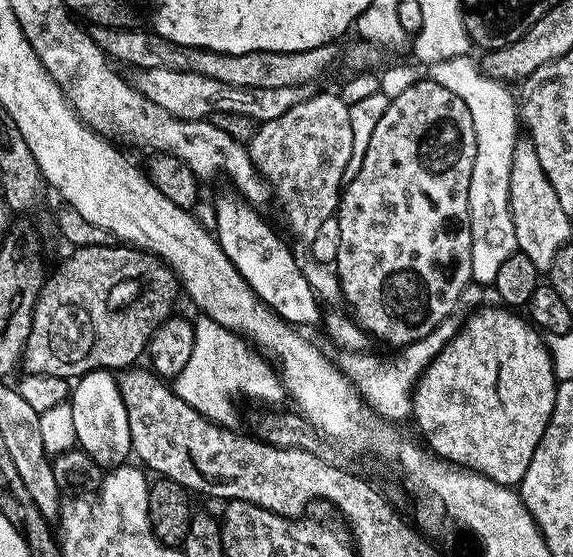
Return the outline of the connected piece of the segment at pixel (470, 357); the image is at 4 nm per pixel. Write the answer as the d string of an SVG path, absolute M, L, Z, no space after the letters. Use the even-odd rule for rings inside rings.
M501 305L478 306L472 313L474 315L464 316L463 322L457 331L457 335L439 352L434 359L427 364L425 371L418 377L416 386L413 388L412 400L412 422L417 422L417 427L421 430L424 446L436 458L452 463L458 467L463 467L471 471L476 471L478 475L486 475L491 481L501 483L505 487L516 488L522 477L527 473L527 465L531 465L531 457L535 457L535 449L543 437L543 433L549 424L549 418L555 405L557 396L557 375L553 372L553 359L549 355L549 348L546 340L538 333L530 322L524 318L520 319L520 314L506 309Z

